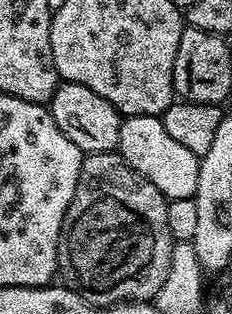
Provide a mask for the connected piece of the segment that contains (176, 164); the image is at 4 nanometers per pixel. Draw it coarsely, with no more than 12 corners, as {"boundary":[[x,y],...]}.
{"boundary":[[129,115],[119,156],[167,199],[190,199],[200,156],[157,115]]}

